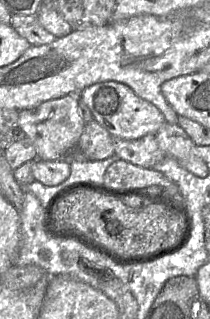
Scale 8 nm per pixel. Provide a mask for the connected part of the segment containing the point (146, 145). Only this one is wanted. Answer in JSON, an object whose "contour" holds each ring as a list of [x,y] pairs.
{"contour":[[[156,134],[135,140],[114,138],[114,145],[118,158],[144,168],[152,168],[167,156],[159,147]]]}

